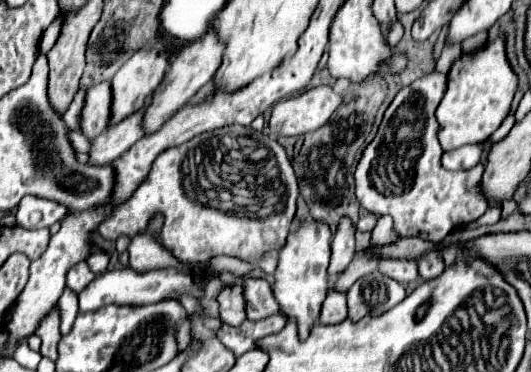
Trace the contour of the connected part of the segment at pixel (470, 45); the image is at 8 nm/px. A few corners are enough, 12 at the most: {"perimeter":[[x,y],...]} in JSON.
{"perimeter":[[479,31],[465,39],[463,51],[475,51],[487,41],[487,31]]}

